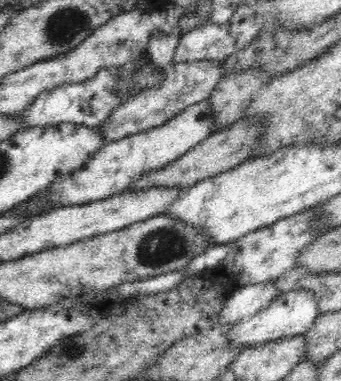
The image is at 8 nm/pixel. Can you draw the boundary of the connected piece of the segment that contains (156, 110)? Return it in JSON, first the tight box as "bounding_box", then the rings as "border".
{"bounding_box":[101,30,223,143],"border":[[[155,30],[147,42],[146,54],[154,66],[162,69],[164,80],[158,88],[144,90],[138,95],[130,97],[124,104],[116,107],[111,115],[101,124],[101,136],[106,143],[120,140],[148,129],[159,127],[172,117],[184,112],[184,109],[209,99],[217,88],[223,76],[223,65],[210,60],[200,62],[174,63],[173,56],[177,49],[180,36],[177,34],[162,33]]]}

